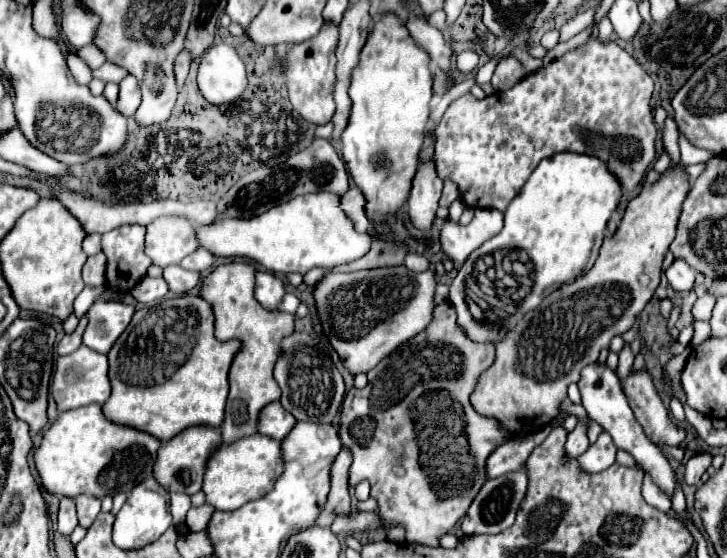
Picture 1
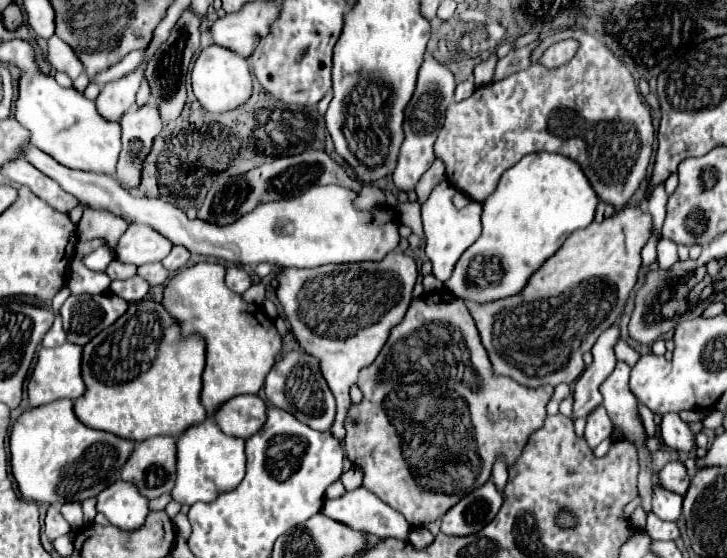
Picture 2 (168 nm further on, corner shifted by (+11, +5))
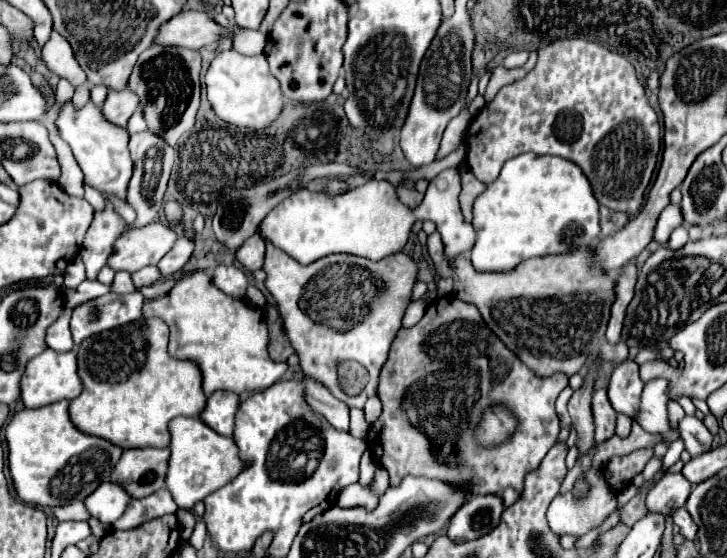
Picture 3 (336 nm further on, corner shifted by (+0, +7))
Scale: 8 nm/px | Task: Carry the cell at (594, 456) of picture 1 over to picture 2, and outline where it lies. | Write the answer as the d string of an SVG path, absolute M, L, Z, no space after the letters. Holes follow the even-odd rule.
M599 406L595 412L587 416L587 428L585 428L585 440L589 448L597 448L605 438L611 436L613 422L609 420L609 414L605 412L603 406Z

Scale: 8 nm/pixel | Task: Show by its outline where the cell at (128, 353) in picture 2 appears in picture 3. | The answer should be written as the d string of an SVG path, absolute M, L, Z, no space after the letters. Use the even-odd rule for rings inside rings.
M160 318L144 320L94 334L86 338L78 350L78 376L82 380L82 394L70 400L70 420L84 434L100 436L122 450L126 448L166 448L168 446L168 422L176 416L196 416L204 410L206 396L202 392L202 372L194 362L176 360L168 354L168 326Z

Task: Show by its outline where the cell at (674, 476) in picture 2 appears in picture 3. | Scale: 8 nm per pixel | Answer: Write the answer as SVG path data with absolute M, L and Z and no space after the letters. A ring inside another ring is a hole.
M664 474L646 494L646 510L670 516L672 510L678 510L686 504L690 496L690 482L682 474Z

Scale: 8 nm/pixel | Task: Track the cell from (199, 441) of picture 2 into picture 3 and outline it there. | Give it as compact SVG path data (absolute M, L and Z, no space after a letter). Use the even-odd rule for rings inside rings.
M174 418L170 422L170 458L166 488L170 490L174 502L180 508L192 508L198 500L204 500L216 488L230 482L238 472L242 462L236 454L236 444L232 438L214 432L200 418Z

